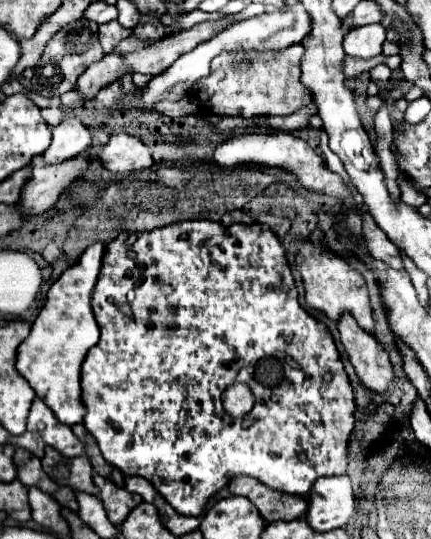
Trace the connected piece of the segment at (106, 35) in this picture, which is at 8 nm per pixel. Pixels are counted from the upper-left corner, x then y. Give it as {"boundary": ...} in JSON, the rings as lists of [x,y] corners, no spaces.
{"boundary":[[[110,21],[110,23],[104,23],[98,27],[98,41],[100,41],[102,49],[106,53],[110,53],[110,51],[114,51],[114,45],[118,45],[118,41],[122,37],[126,37],[126,33],[132,33],[132,31],[120,27],[118,21]]]}

